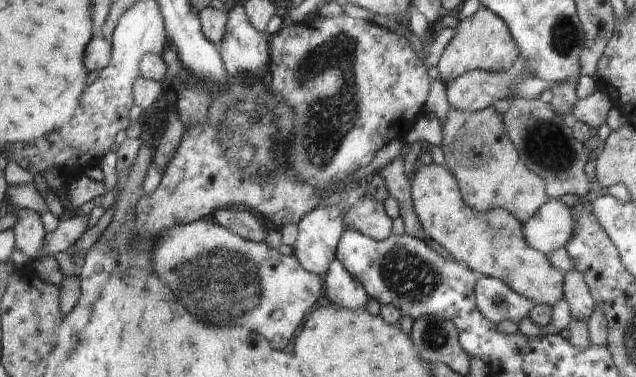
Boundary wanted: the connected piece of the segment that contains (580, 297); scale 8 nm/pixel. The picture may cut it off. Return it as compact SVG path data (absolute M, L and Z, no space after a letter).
M569 270L565 273L565 292L572 320L588 320L594 314L594 298L590 293L586 278L579 270Z

